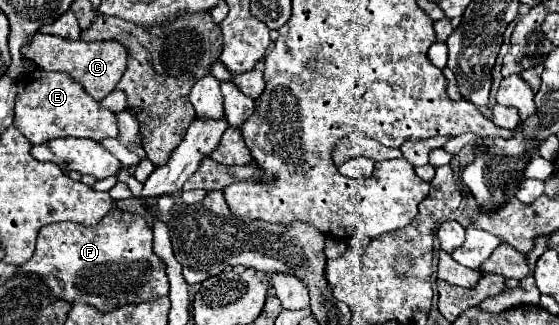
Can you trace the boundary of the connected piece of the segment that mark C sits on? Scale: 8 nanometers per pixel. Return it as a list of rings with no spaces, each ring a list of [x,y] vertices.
[[[35,35],[35,39],[29,43],[29,47],[23,49],[25,57],[31,59],[37,67],[45,71],[61,71],[73,77],[75,83],[79,83],[95,101],[101,101],[105,95],[109,95],[119,79],[125,73],[127,67],[127,49],[117,41],[93,41],[87,43],[83,39],[71,41],[61,39],[55,35]]]

